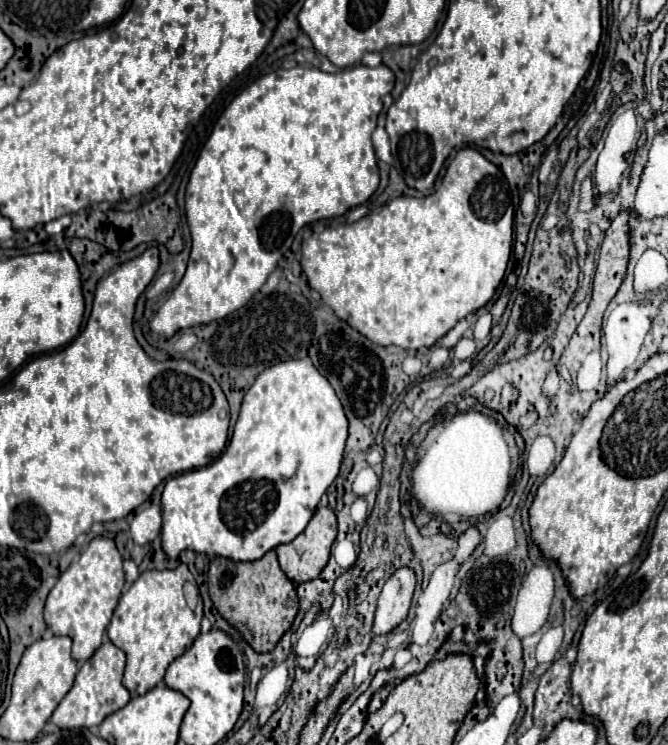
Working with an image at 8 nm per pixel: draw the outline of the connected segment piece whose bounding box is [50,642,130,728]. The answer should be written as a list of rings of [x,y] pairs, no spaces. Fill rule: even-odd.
[[[112,642],[102,644],[96,650],[96,654],[88,662],[82,664],[80,672],[76,674],[72,690],[58,704],[58,708],[54,710],[50,720],[58,728],[94,728],[94,726],[100,726],[100,722],[108,714],[124,708],[130,702],[130,692],[122,684],[124,666],[126,666],[126,654],[120,648],[116,648]]]

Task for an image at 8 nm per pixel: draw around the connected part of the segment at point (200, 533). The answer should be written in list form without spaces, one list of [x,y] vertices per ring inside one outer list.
[[[308,358],[280,362],[276,366],[270,366],[264,372],[260,372],[256,382],[252,384],[252,388],[244,396],[244,402],[242,402],[242,408],[240,408],[238,422],[234,426],[234,434],[232,434],[230,446],[224,450],[224,454],[220,454],[220,458],[216,462],[212,462],[212,464],[208,464],[204,468],[178,474],[178,476],[174,476],[174,478],[170,478],[166,482],[164,492],[162,492],[162,518],[164,518],[162,548],[164,548],[164,552],[170,558],[176,558],[182,550],[194,550],[194,552],[202,552],[202,554],[224,556],[224,558],[230,558],[234,562],[252,562],[252,560],[260,560],[268,550],[272,550],[272,548],[276,548],[280,544],[292,542],[298,534],[304,532],[304,528],[308,526],[308,522],[310,522],[320,498],[326,494],[328,486],[338,476],[346,438],[348,438],[348,418],[344,414],[344,408],[340,406],[340,400],[336,398],[336,392],[332,390],[330,382],[312,366],[312,362],[308,362]]]

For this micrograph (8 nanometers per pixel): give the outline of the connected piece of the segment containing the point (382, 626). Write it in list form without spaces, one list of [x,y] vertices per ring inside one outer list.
[[[398,568],[384,584],[378,598],[378,610],[374,618],[374,634],[388,634],[402,620],[406,620],[412,594],[416,588],[416,574],[410,568]]]

